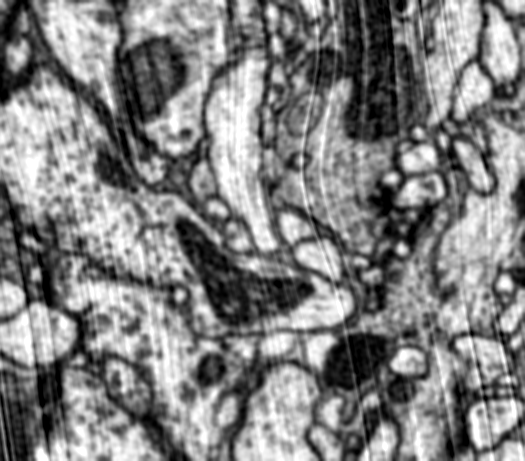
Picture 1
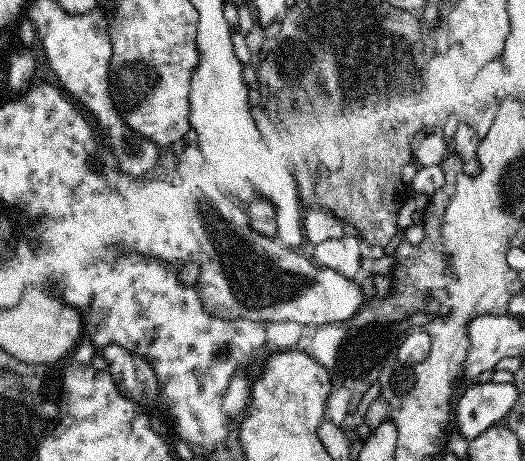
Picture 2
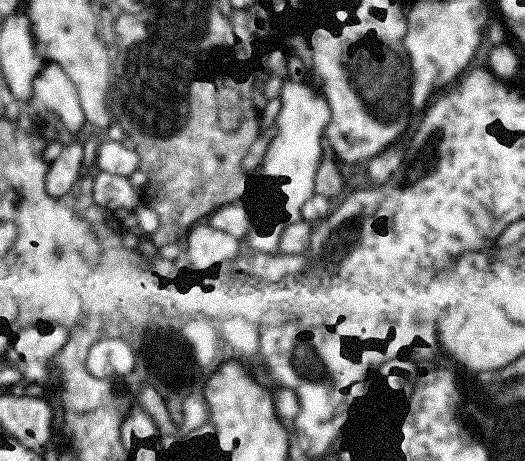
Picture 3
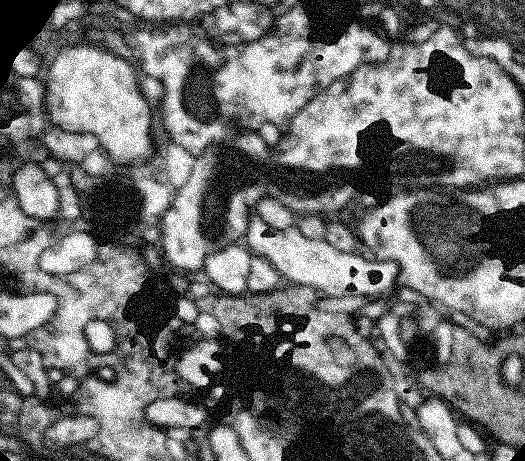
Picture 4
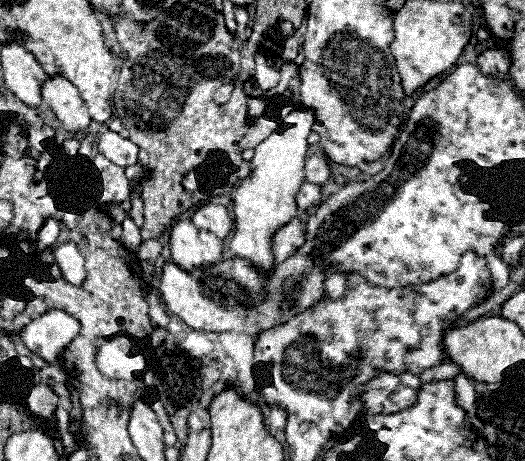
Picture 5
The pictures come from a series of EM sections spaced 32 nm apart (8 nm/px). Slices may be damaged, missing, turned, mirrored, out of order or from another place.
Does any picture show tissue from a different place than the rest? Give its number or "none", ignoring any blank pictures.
none

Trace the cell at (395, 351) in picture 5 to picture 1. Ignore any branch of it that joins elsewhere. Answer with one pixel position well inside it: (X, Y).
(121, 316)

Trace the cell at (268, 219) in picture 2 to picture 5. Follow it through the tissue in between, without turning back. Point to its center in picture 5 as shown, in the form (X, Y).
(288, 238)

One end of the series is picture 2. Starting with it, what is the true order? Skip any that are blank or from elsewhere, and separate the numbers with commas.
2, 1, 3, 4, 5

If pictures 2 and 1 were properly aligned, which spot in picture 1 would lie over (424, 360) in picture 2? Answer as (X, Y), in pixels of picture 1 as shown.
(420, 372)

